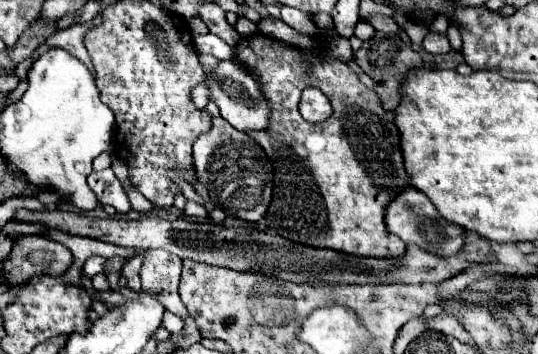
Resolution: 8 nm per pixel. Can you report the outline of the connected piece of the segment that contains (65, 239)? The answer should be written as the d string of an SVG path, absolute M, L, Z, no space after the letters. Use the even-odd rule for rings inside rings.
M48 230L48 232L44 232L42 236L52 238L52 240L65 245L72 252L74 256L73 269L67 270L62 277L64 281L82 288L84 287L81 284L79 272L82 269L85 261L90 257L100 256L110 258L117 255L124 258L132 258L138 252L133 248L119 249L119 247L116 247L116 245L113 244L105 243L88 237L70 235L59 230Z

